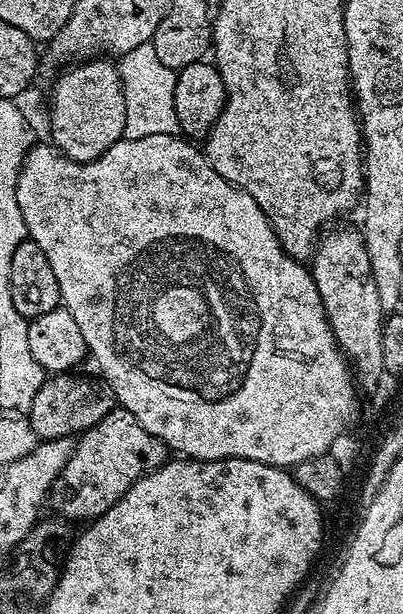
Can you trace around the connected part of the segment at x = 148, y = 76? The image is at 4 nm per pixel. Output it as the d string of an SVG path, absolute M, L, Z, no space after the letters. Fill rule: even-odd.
M154 41L137 44L133 52L118 59L117 69L125 96L125 132L124 138L141 140L141 136L161 136L179 134L177 108L173 104L176 71L165 68L157 57Z

